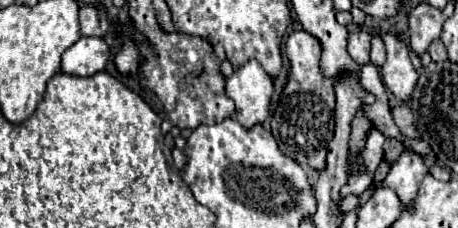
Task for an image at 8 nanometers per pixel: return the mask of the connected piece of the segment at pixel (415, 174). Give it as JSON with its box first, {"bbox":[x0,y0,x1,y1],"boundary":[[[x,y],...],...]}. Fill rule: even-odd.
{"bbox":[380,150,428,206],"boundary":[[[404,150],[400,158],[392,164],[386,180],[380,186],[390,186],[398,192],[404,206],[408,206],[418,190],[418,184],[422,182],[424,174],[428,174],[428,166],[424,164],[424,158],[416,152]]]}

